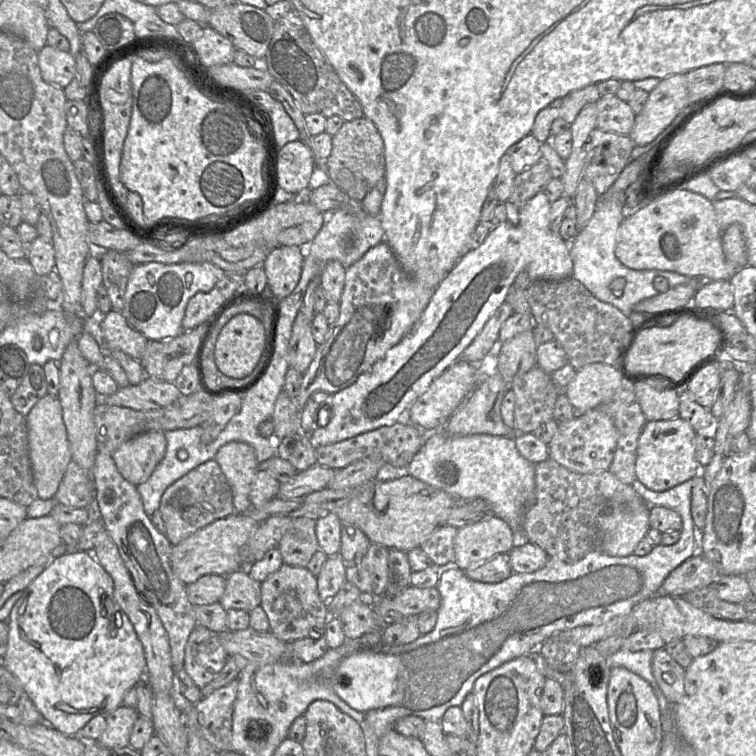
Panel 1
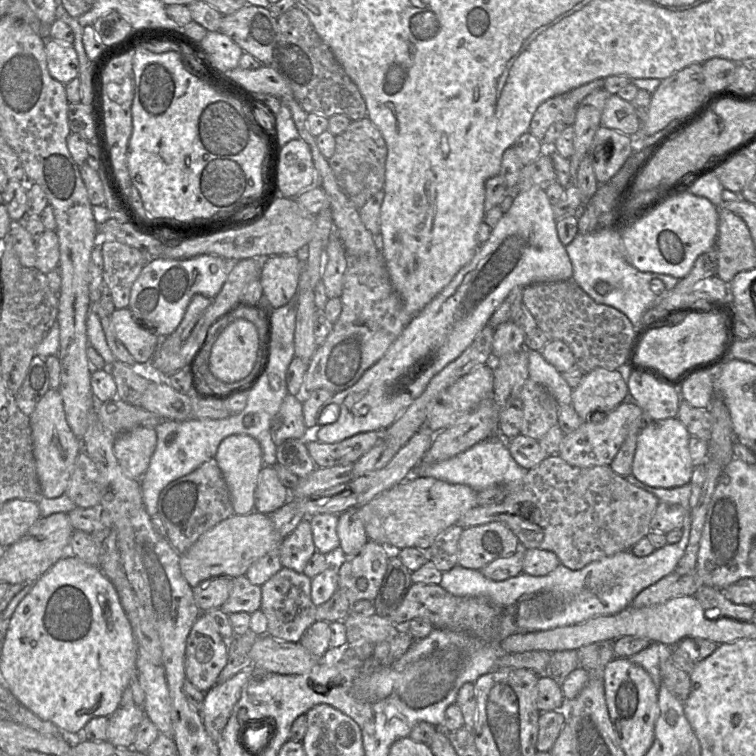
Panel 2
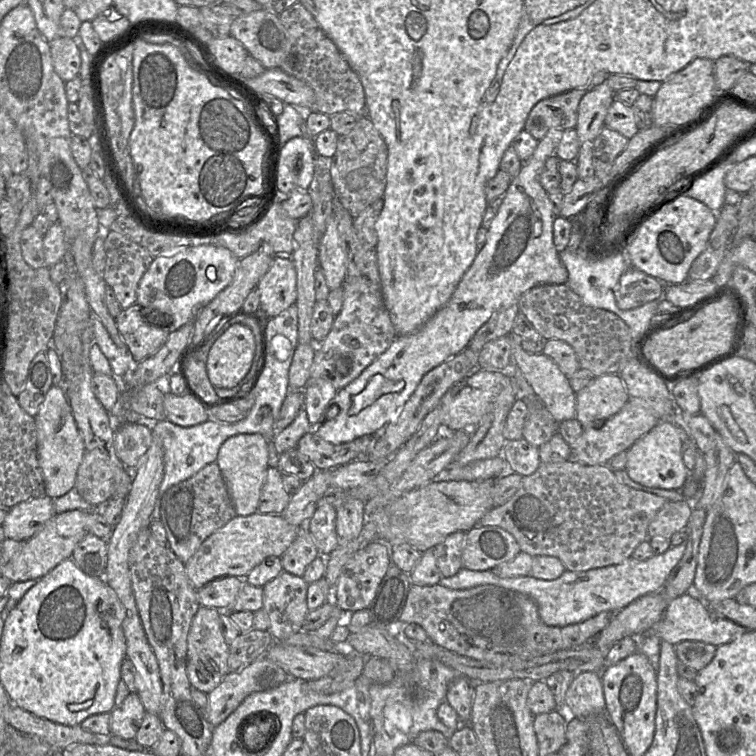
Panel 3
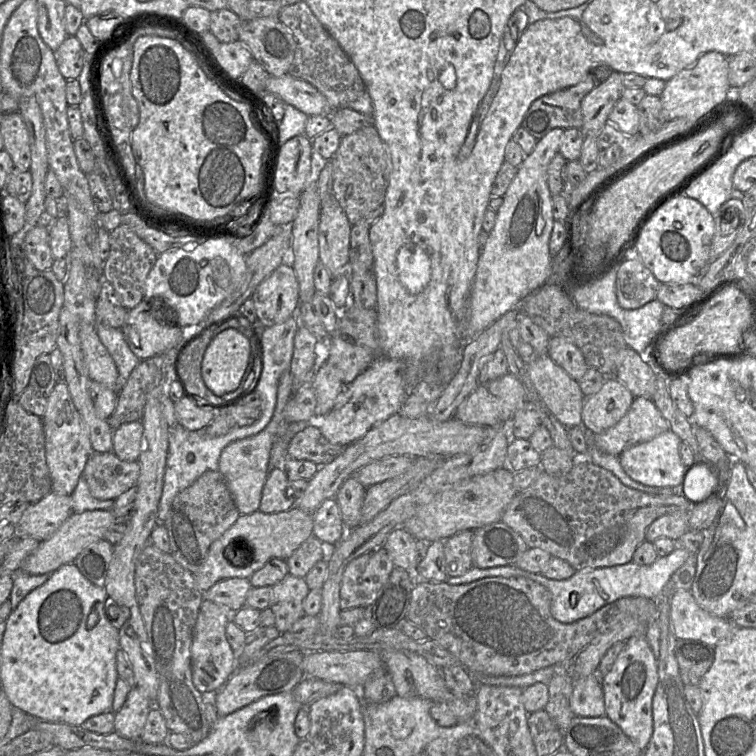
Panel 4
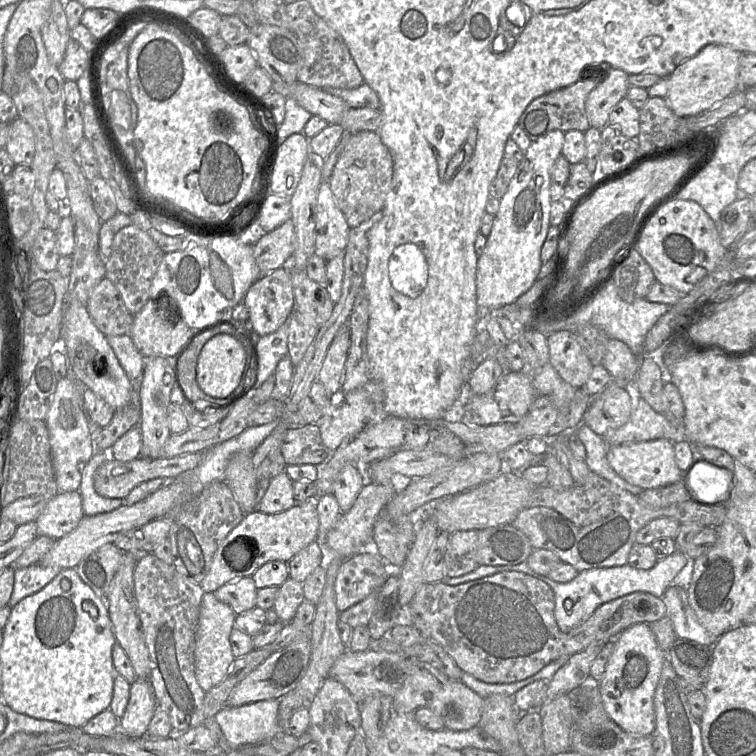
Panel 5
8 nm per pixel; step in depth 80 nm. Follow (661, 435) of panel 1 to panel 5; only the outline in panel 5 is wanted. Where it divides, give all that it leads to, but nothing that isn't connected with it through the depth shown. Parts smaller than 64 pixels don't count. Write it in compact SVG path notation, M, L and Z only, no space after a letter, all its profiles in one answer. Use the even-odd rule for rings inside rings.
M668 439L608 446L607 459L614 471L628 483L644 490L668 486L684 478L675 461L674 443Z

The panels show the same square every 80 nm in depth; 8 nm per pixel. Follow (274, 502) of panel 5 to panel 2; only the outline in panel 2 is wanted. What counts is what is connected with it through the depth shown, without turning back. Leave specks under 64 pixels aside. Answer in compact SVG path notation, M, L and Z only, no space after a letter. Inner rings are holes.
M264 466L254 493L255 511L271 515L280 509L290 496L290 491L281 483L276 470L271 466Z

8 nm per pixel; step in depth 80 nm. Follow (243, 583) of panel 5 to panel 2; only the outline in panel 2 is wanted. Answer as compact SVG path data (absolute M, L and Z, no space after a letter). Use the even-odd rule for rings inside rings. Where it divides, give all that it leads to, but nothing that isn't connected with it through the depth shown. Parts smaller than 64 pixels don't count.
M225 576L213 577L192 589L197 606L205 612L220 608L226 602L232 589L232 579Z

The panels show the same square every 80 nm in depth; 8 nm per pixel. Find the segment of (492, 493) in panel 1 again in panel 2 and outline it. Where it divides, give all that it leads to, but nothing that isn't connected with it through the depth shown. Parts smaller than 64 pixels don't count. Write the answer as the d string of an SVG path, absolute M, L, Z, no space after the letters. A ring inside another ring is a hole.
M495 437L478 442L468 450L442 462L425 464L420 462L412 475L417 477L432 477L452 484L464 484L477 492L494 485L504 485L507 494L515 489L526 475L527 470L522 468L512 457L505 439Z

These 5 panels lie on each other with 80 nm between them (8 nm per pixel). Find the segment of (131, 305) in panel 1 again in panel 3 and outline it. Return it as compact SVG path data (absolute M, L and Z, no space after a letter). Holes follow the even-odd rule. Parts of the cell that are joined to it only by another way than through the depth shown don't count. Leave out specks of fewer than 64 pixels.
M202 244L175 254L154 257L138 283L136 303L143 308L154 308L168 315L171 322L169 327L164 329L168 329L169 332L175 331L186 323L193 322L201 308L231 283L238 261L239 259L227 248L212 244Z

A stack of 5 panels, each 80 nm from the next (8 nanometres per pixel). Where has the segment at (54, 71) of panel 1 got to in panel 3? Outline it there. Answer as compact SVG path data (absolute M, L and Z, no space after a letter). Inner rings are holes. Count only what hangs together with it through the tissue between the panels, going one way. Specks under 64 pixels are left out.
M58 37L49 42L53 66L58 76L68 82L79 76L81 57L78 39Z

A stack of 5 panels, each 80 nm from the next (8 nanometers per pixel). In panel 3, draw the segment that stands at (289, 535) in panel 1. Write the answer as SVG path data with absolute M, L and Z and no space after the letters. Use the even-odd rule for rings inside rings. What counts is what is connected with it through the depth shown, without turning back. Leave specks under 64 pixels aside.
M306 523L306 527L299 527L297 537L281 556L283 570L302 577L307 566L319 554Z

